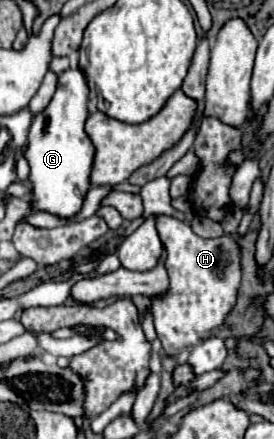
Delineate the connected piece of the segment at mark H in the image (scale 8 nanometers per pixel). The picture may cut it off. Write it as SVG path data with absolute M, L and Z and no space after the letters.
M164 215L156 217L156 229L164 245L164 267L170 283L162 295L150 297L152 315L164 353L178 355L222 325L234 309L242 277L240 245L228 233L216 239L198 237L188 223Z

